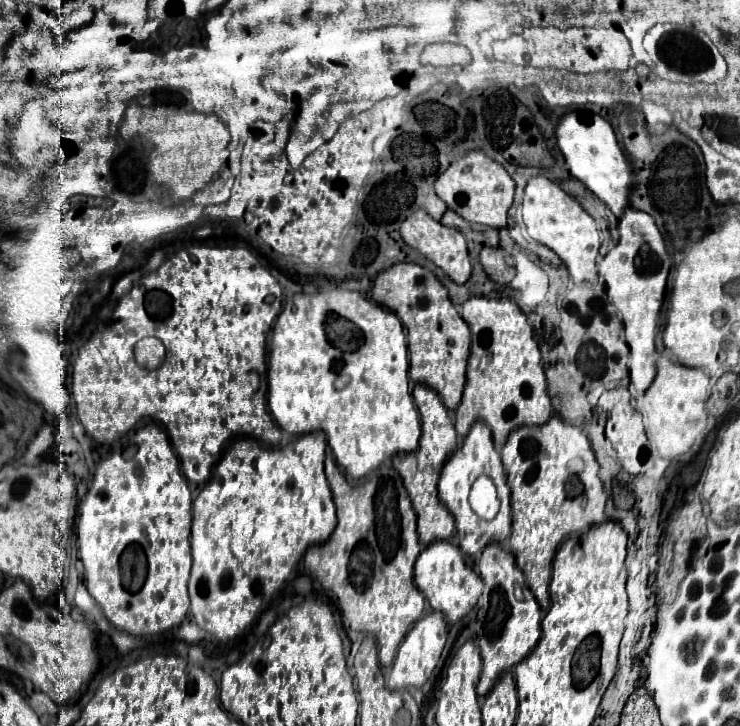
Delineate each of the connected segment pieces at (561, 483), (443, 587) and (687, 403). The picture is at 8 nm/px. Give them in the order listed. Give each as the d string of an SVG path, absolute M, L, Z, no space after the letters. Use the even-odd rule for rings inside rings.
M552 414L542 426L520 426L510 432L500 450L512 492L510 550L526 576L542 610L548 608L552 558L562 540L572 532L604 522L606 490L598 476L598 462L586 432Z
M436 540L424 546L414 566L414 582L428 598L432 610L442 612L448 622L458 622L466 616L476 606L484 588L480 576L464 562L460 548L450 540Z
M660 356L656 362L656 376L650 388L636 398L636 410L644 414L646 436L664 458L682 456L694 446L702 446L706 430L706 400L710 396L710 376L702 368L688 368L680 362L672 362L668 356Z

